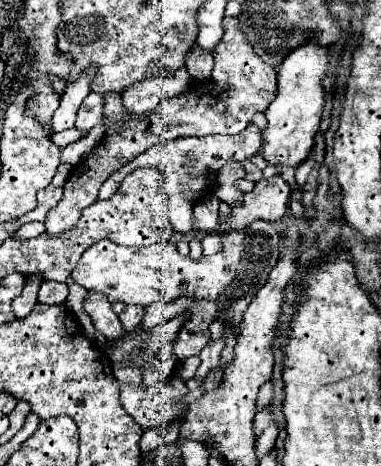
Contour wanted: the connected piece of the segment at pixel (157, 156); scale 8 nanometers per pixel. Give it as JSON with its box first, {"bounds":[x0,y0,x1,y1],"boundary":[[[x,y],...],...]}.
{"bounds":[99,122,261,234],"boundary":[[[251,122],[251,126],[247,126],[247,130],[235,134],[235,136],[207,136],[207,138],[179,138],[179,140],[167,140],[167,142],[161,142],[153,148],[149,148],[147,152],[143,152],[141,156],[137,156],[133,162],[129,162],[127,166],[123,166],[121,170],[117,170],[115,174],[111,174],[101,190],[99,190],[99,200],[109,200],[121,180],[127,176],[127,172],[133,172],[137,168],[147,168],[147,166],[155,166],[155,168],[161,168],[163,172],[163,180],[165,180],[165,188],[167,188],[168,196],[168,212],[169,222],[174,232],[181,234],[187,234],[191,232],[191,220],[193,220],[193,204],[215,190],[215,184],[217,184],[217,176],[221,172],[221,168],[227,164],[227,162],[241,162],[241,160],[247,160],[251,154],[255,154],[259,150],[259,136],[261,136],[261,130]]]}

